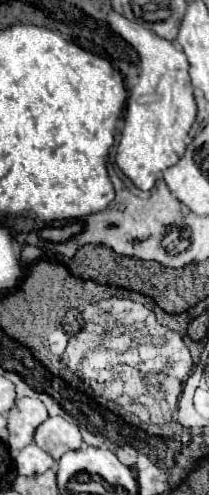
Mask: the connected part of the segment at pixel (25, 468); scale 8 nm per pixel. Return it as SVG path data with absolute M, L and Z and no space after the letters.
M34 443L26 445L18 457L16 457L16 467L18 467L18 475L24 477L32 477L32 475L40 475L44 471L48 471L54 465L54 459L40 447L36 447Z

